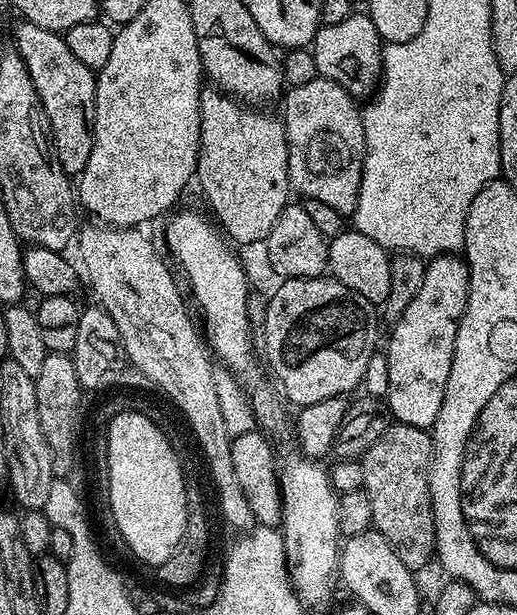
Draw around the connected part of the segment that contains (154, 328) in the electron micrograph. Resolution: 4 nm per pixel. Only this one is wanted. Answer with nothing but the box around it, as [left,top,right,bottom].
[79,223,254,529]

